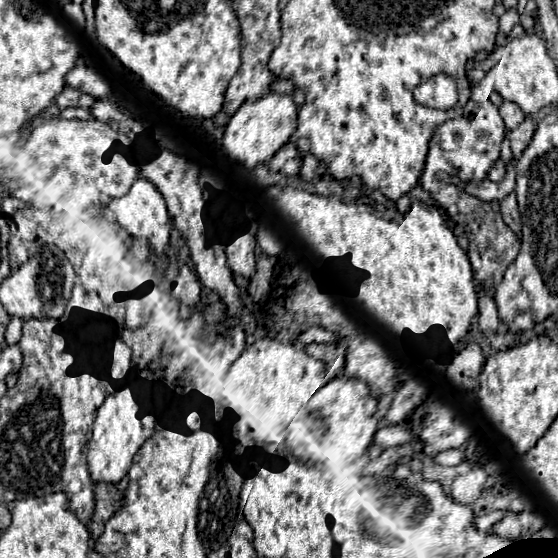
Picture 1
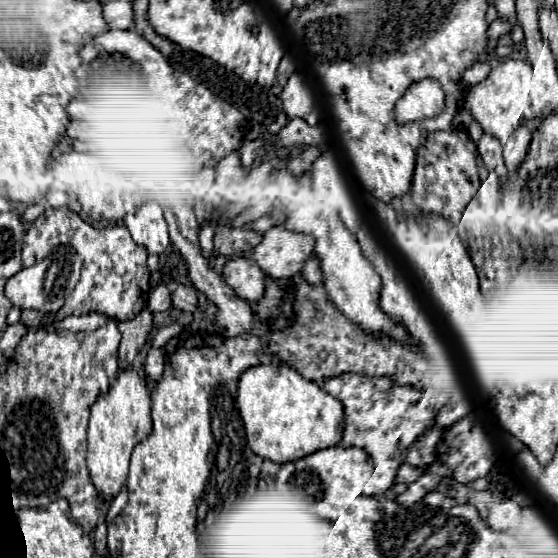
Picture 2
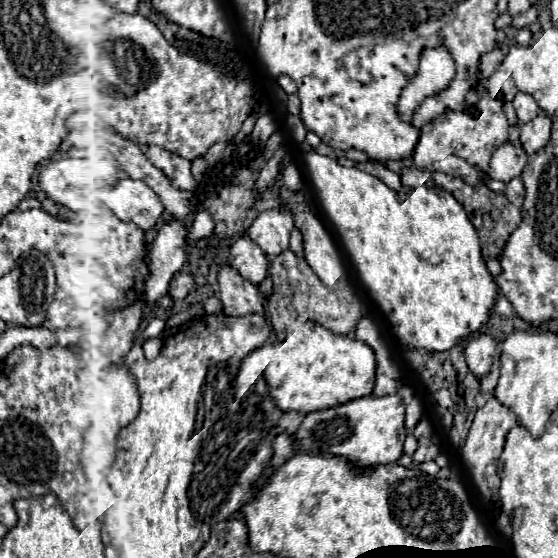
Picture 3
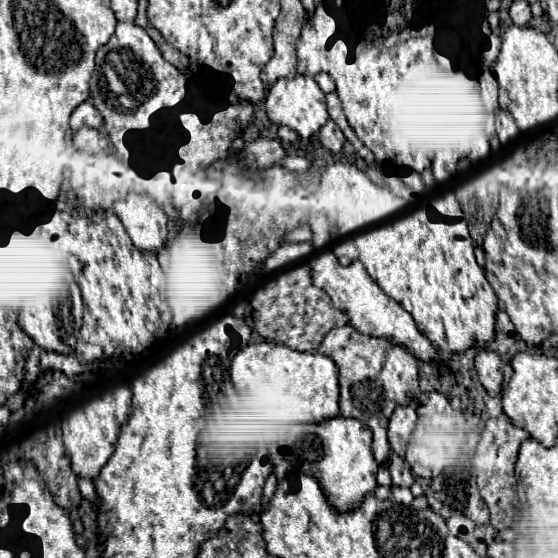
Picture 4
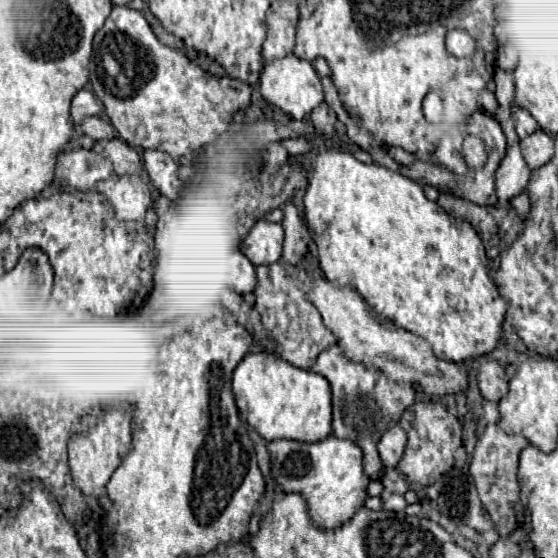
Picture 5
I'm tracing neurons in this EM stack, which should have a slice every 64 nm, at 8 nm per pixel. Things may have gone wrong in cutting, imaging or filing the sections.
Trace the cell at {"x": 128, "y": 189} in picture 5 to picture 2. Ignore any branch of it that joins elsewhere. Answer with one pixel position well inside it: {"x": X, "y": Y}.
{"x": 148, "y": 227}

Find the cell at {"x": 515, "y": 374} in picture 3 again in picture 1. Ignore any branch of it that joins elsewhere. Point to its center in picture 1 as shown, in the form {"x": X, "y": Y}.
{"x": 524, "y": 389}

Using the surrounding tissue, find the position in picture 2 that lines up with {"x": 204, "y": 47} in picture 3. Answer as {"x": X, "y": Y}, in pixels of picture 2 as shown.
{"x": 203, "y": 65}

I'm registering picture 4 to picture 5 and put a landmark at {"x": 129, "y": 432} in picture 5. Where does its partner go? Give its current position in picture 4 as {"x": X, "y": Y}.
{"x": 126, "y": 411}

